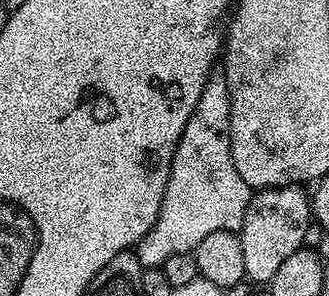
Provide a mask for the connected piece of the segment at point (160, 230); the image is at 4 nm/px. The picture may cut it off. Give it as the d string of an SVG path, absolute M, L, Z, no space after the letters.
M214 70L209 75L207 86L199 98L199 106L191 114L187 126L181 135L179 146L171 162L171 174L167 178L167 190L163 194L163 202L159 206L159 218L155 218L155 226L136 245L137 261L142 268L160 268L167 258L175 254L193 252L207 234L215 234L215 230L227 230L240 233L243 218L247 214L251 190L243 178L239 178L239 170L235 170L235 162L231 158L229 145L229 119L231 118L231 94L227 90L227 78L224 71Z

